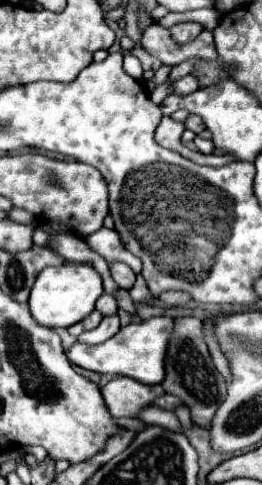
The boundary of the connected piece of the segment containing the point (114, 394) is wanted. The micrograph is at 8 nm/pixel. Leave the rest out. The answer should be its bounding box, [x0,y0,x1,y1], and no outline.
[101,378,165,418]

